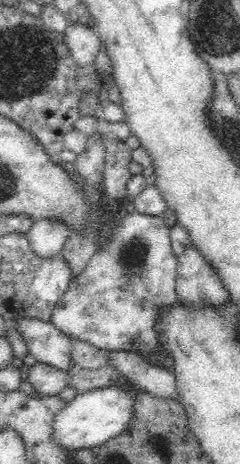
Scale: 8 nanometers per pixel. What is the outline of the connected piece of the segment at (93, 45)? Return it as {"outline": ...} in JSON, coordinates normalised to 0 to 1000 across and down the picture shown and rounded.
{"outline":[[[296,50],[263,75],[325,142],[383,140],[425,97],[408,73],[363,54]]]}

